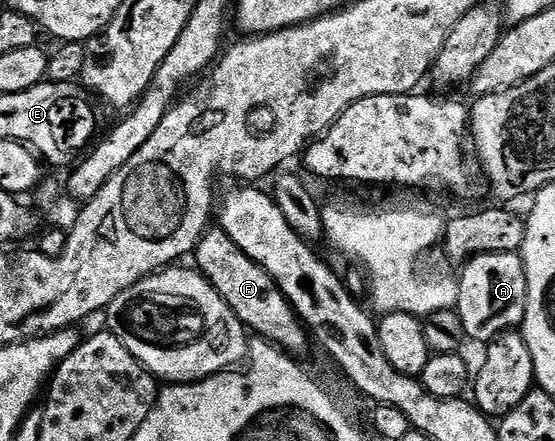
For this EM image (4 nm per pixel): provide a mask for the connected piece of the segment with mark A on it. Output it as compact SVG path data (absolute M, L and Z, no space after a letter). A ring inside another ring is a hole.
M516 252L479 254L466 260L456 277L457 303L455 311L463 322L470 341L488 342L504 332L520 329L527 310L527 274L525 264Z

